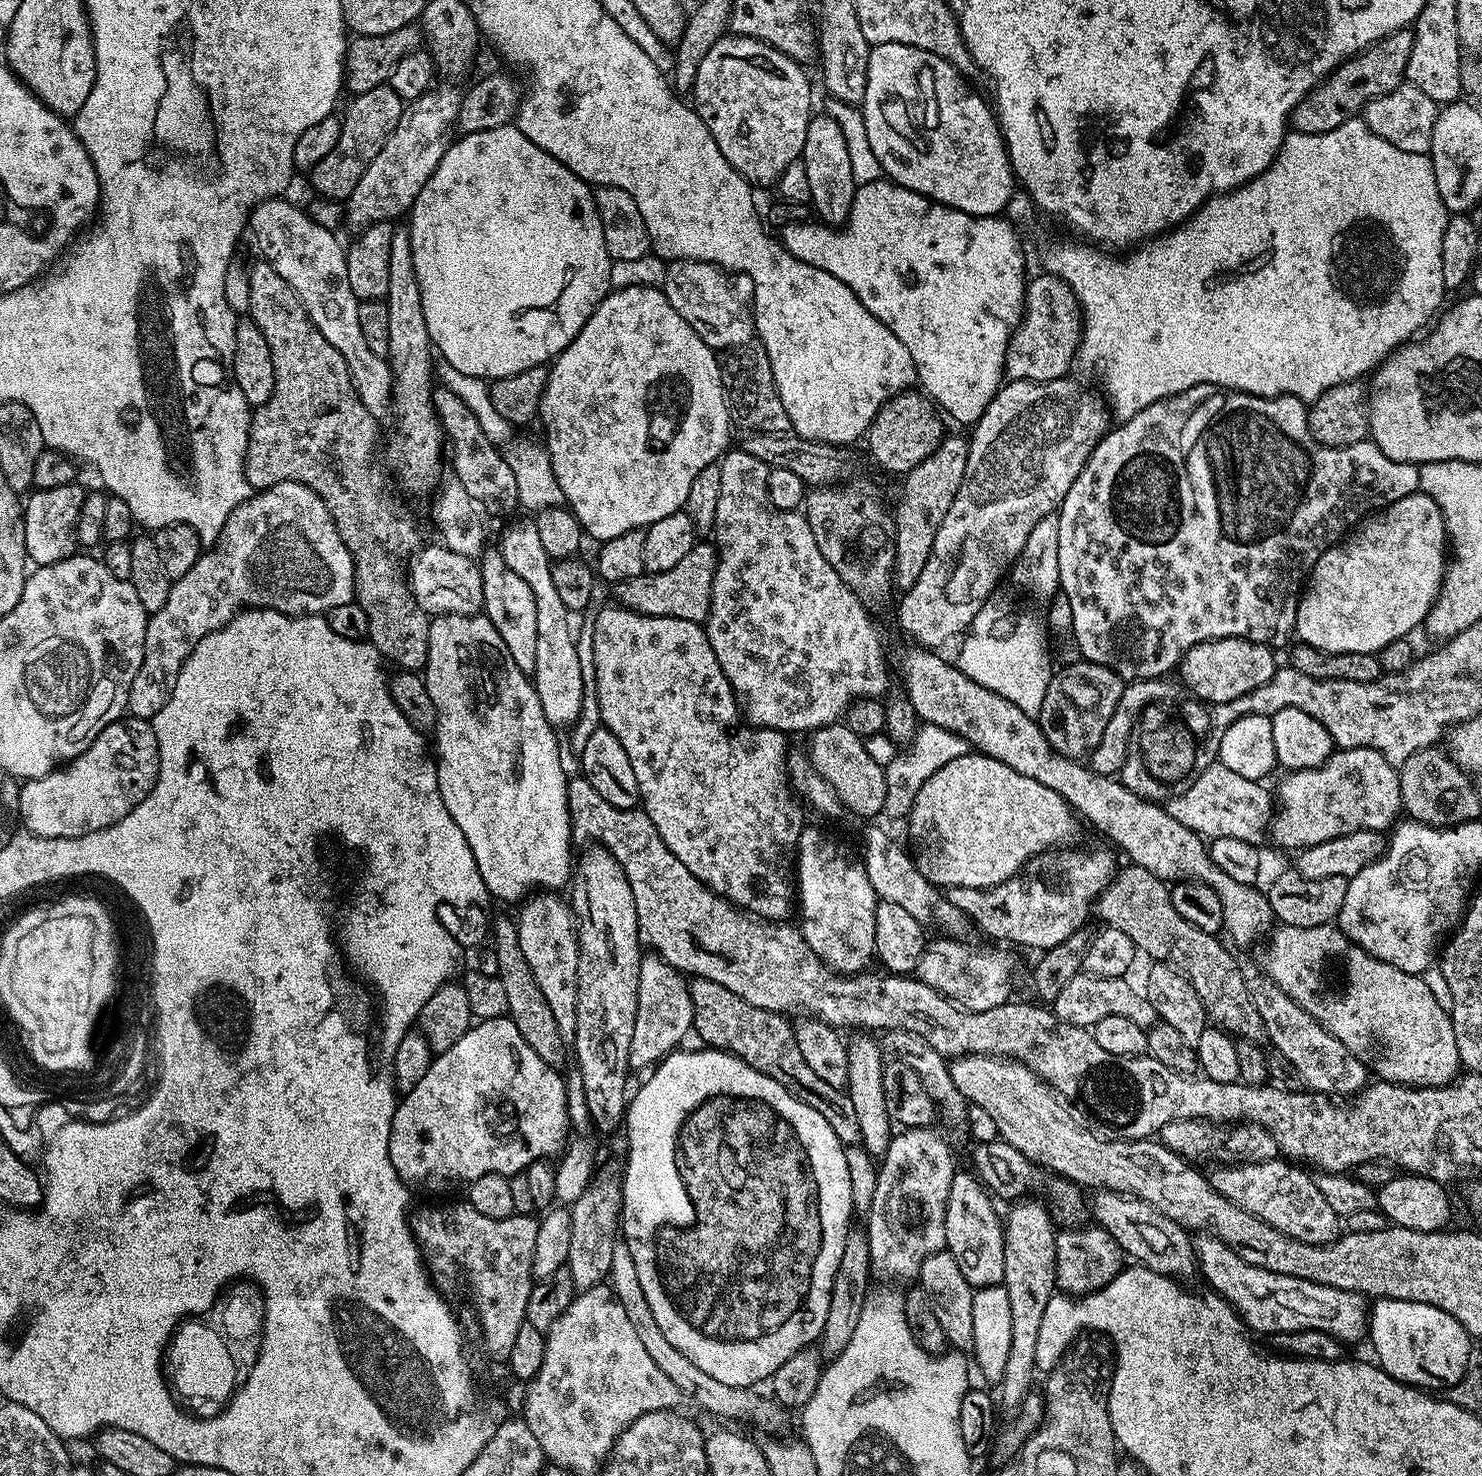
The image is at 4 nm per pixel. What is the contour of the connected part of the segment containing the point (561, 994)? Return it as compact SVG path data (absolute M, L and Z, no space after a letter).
M538 892L522 905L516 923L520 946L544 998L554 1013L558 1030L565 1041L573 1041L577 1018L577 970L579 948L577 925L571 905L554 892Z

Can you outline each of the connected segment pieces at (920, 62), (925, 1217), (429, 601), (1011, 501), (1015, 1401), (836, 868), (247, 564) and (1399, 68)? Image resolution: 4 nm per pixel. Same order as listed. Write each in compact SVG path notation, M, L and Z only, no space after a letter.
M898 42L871 45L869 54L869 76L866 92L862 103L862 115L866 134L870 138L870 150L874 150L874 158L878 158L881 173L894 184L922 194L928 200L936 200L948 208L957 208L971 216L998 216L1007 209L1012 193L1017 191L1018 181L1012 171L1012 163L1008 157L1008 145L1000 132L1000 121L988 104L967 84L965 77L948 60L938 58L938 54L930 54L930 50L918 50L914 46L906 46Z
M931 1127L897 1131L879 1163L870 1210L866 1214L872 1270L877 1277L889 1276L892 1280L915 1281L920 1275L922 1262L926 1262L930 1254L945 1251L946 1202L950 1198L950 1182L958 1171L958 1164L952 1161L949 1141L944 1141L938 1133L932 1131Z
M435 543L429 548L421 547L406 568L408 583L418 606L432 618L477 615L484 606L479 563L473 557L454 554L454 550L444 547L443 543Z
M1072 378L1047 380L1041 384L1033 380L1008 380L996 391L996 397L988 403L986 410L971 429L973 432L968 443L966 474L962 478L962 486L958 486L958 494L954 494L954 502L950 502L950 510L946 510L946 518L942 518L942 526L938 526L938 534L934 534L934 546L930 550L930 558L926 558L926 566L922 566L922 574L918 574L914 586L907 589L900 600L900 628L906 635L913 636L920 643L917 645L928 650L940 650L947 640L955 641L961 634L967 633L978 610L982 610L982 606L993 599L992 591L996 588L1000 571L1004 567L1005 571L1026 546L1026 538L1030 538L1030 530L1034 530L1034 526L1038 526L1042 518L1053 515L1059 509L1060 503L1066 498L1066 490L1070 490L1070 486L1074 486L1074 478L1082 474L1090 454L1096 449L1096 443L1110 431L1110 423L1108 424L1110 412L1106 407L1105 397L1099 391L1096 392L1087 392L1086 389L1079 388Z
M1024 1198L1013 1203L1009 1207L1012 1209L1009 1210L1008 1216L1006 1212L1006 1219L1003 1221L1004 1261L1006 1262L1003 1286L1010 1296L1011 1333L1013 1338L1010 1343L1010 1354L1007 1355L1006 1370L1003 1371L1002 1378L998 1383L998 1389L1000 1389L998 1404L1001 1409L1019 1409L1025 1398L1033 1391L1032 1375L1037 1375L1038 1372L1036 1355L1034 1354L1034 1349L1038 1346L1038 1330L1042 1327L1042 1314L1046 1314L1046 1302L1050 1302L1050 1298L1057 1291L1056 1234L1058 1228L1054 1223L1051 1211L1043 1203L1040 1205L1038 1201L1032 1199L1036 1198Z
M812 826L805 827L798 849L798 927L808 939L810 950L814 950L814 954L818 954L818 958L822 958L822 962L829 965L832 971L859 974L874 960L872 923L876 917L875 893L863 863L857 857L856 860L852 857L852 852L846 845L839 844L834 837L827 836Z
M282 482L281 484L275 484L269 488L257 491L249 496L247 500L242 501L232 511L230 518L226 518L224 529L220 531L220 539L216 541L214 546L209 547L207 551L196 559L194 566L190 570L186 570L186 574L182 574L182 578L174 581L166 604L156 613L149 615L148 625L146 626L146 638L144 639L142 666L138 666L138 674L130 686L126 709L127 715L136 716L140 720L151 721L152 717L158 714L158 710L162 710L162 706L166 706L166 702L174 690L174 682L178 682L180 668L186 662L188 655L194 650L196 643L202 638L206 638L206 634L217 632L222 626L229 624L240 611L249 608L273 608L279 612L284 612L287 616L327 614L334 606L346 606L353 603L355 598L356 570L352 561L352 555L350 550L346 548L346 542L342 542L342 534L338 534L336 523L330 514L330 510L326 510L326 502L322 502L322 498L318 498L318 494L314 494L314 490L310 490L298 482Z
M1411 27L1371 44L1366 51L1336 67L1321 84L1306 93L1291 114L1291 127L1302 134L1326 134L1326 130L1334 130L1342 126L1342 122L1357 119L1371 100L1390 94L1399 84L1405 83L1406 64L1410 62L1412 50L1414 31Z

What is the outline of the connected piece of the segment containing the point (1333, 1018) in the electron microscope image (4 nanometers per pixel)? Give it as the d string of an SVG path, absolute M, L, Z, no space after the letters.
M1335 923L1309 928L1280 926L1267 940L1263 975L1273 980L1290 999L1298 1002L1310 1018L1334 1034L1334 1038L1338 1038L1342 1046L1354 1054L1354 1058L1361 1060L1375 1075L1377 1072L1381 1081L1414 1088L1442 1088L1461 1075L1458 1042L1454 1038L1450 1012L1438 1004L1420 974L1403 972L1398 970L1398 966L1390 966L1374 958Z

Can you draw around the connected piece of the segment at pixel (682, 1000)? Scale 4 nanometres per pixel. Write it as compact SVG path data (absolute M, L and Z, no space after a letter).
M648 954L643 957L640 977L638 978L637 1018L634 1020L634 1036L629 1050L629 1069L651 1069L668 1053L677 1051L678 1046L683 1045L680 1043L683 1042L684 1035L693 1031L692 999L688 993L689 987L689 981L682 973L677 968L671 968L662 957L655 954Z

